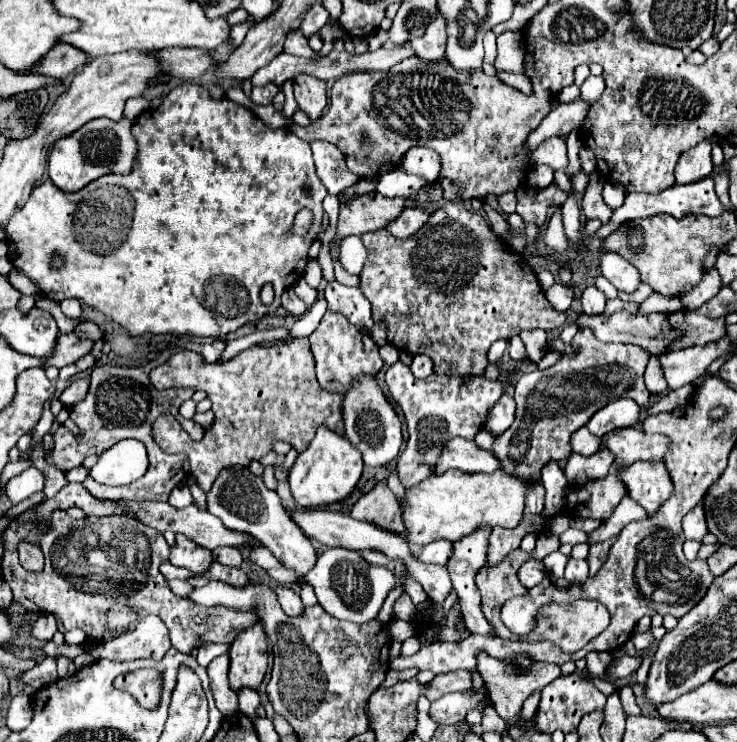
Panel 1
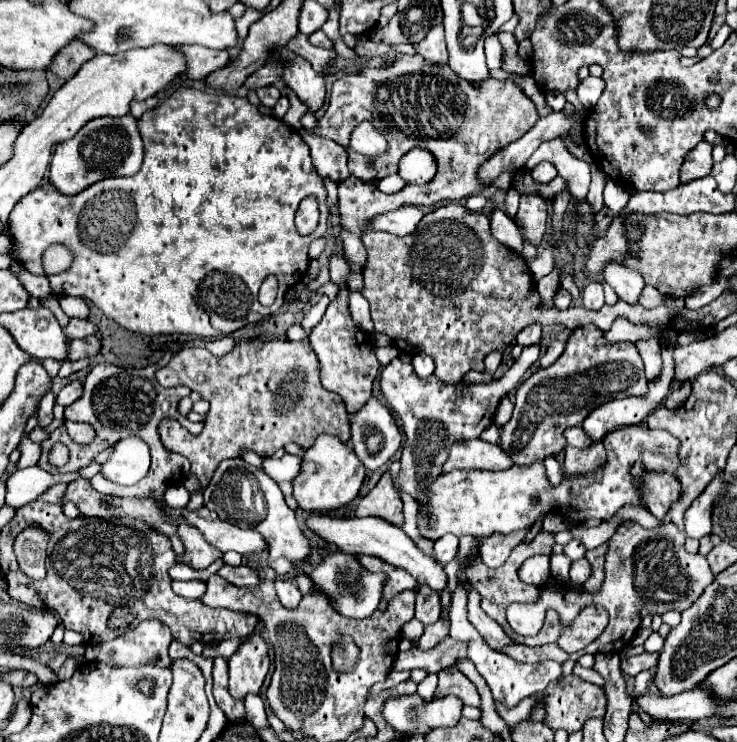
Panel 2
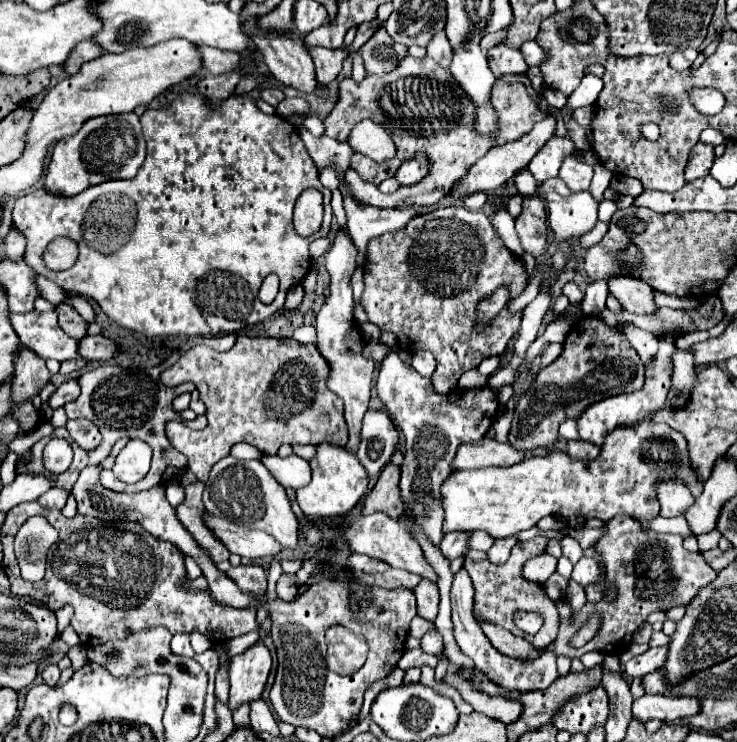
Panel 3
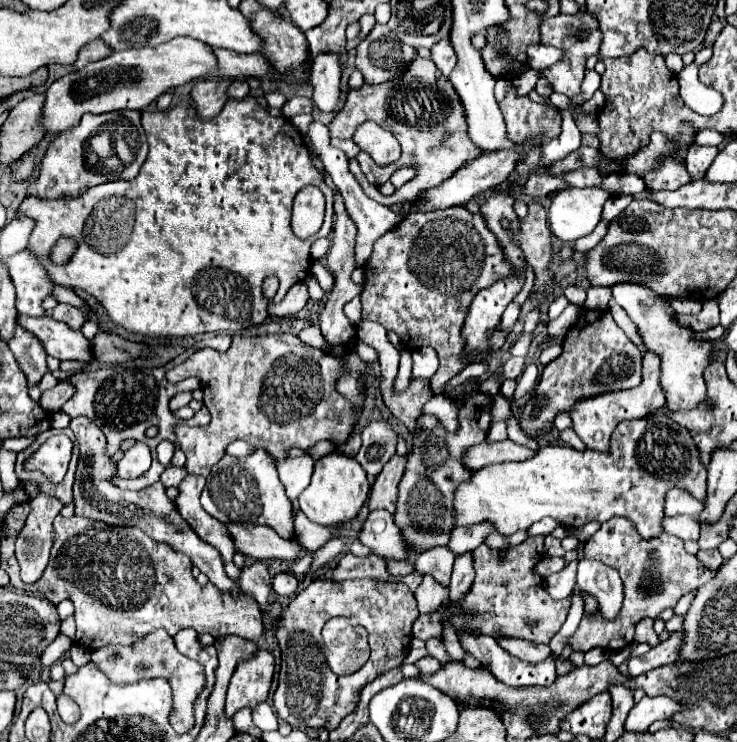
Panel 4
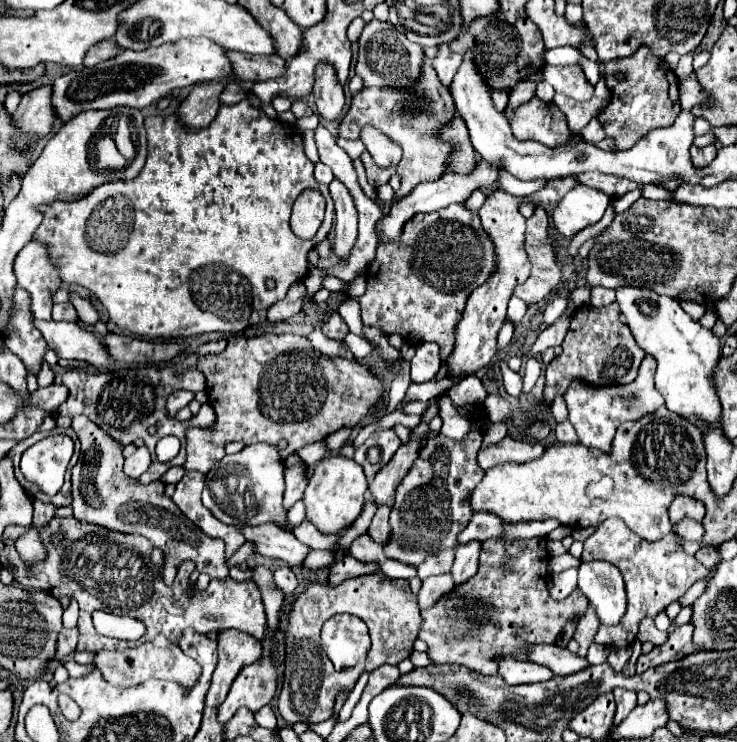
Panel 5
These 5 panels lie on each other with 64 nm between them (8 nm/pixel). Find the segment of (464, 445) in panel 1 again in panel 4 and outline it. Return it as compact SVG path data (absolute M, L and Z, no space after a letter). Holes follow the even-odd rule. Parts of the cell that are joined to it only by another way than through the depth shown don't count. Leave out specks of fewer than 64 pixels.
M502 440L502 442L486 442L478 444L476 448L468 450L468 456L464 456L464 464L472 470L480 470L492 464L502 464L502 462L522 462L536 456L534 450L514 444L512 440Z

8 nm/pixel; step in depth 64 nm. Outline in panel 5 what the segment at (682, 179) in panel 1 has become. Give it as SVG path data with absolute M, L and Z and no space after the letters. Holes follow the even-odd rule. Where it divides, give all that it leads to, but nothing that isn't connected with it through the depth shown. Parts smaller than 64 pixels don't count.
M690 146L690 156L696 166L708 166L716 158L716 148L714 146L704 146L704 148Z

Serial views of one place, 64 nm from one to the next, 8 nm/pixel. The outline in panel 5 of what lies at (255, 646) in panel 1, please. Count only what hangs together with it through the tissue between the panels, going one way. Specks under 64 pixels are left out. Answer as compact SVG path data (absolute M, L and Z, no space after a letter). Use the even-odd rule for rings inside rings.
M260 658L258 662L246 666L234 680L228 698L218 708L218 722L226 724L238 708L246 706L258 712L262 706L270 704L276 696L276 668L272 660Z

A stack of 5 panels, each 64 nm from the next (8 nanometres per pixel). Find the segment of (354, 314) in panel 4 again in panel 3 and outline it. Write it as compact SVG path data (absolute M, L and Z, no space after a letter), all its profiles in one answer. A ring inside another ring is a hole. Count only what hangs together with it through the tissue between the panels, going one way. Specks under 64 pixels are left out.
M357 268L351 276L351 285L353 289L354 302L359 303L364 291L364 271L362 268Z

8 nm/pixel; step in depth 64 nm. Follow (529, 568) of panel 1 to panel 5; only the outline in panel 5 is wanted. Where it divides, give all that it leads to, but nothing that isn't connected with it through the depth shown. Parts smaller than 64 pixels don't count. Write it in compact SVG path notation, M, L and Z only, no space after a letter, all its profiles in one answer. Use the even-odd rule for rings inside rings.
M570 552L550 558L550 572L562 572L568 568L578 568L582 564L582 558L574 558Z

